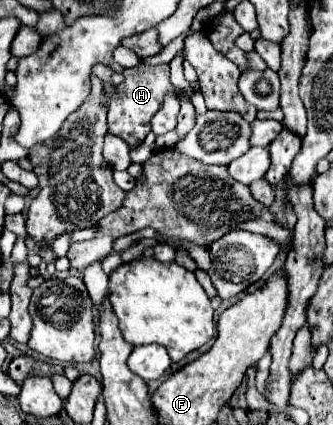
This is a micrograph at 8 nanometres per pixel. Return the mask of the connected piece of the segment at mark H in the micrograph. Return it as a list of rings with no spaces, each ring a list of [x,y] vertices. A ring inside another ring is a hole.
[[[141,62],[139,66],[125,68],[123,70],[125,82],[117,86],[117,96],[109,104],[109,132],[123,138],[129,146],[137,146],[145,140],[149,128],[151,128],[151,118],[155,112],[163,106],[165,96],[177,96],[179,100],[191,100],[197,88],[191,88],[189,92],[179,92],[171,80],[169,80],[169,64],[157,64],[149,66]]]

